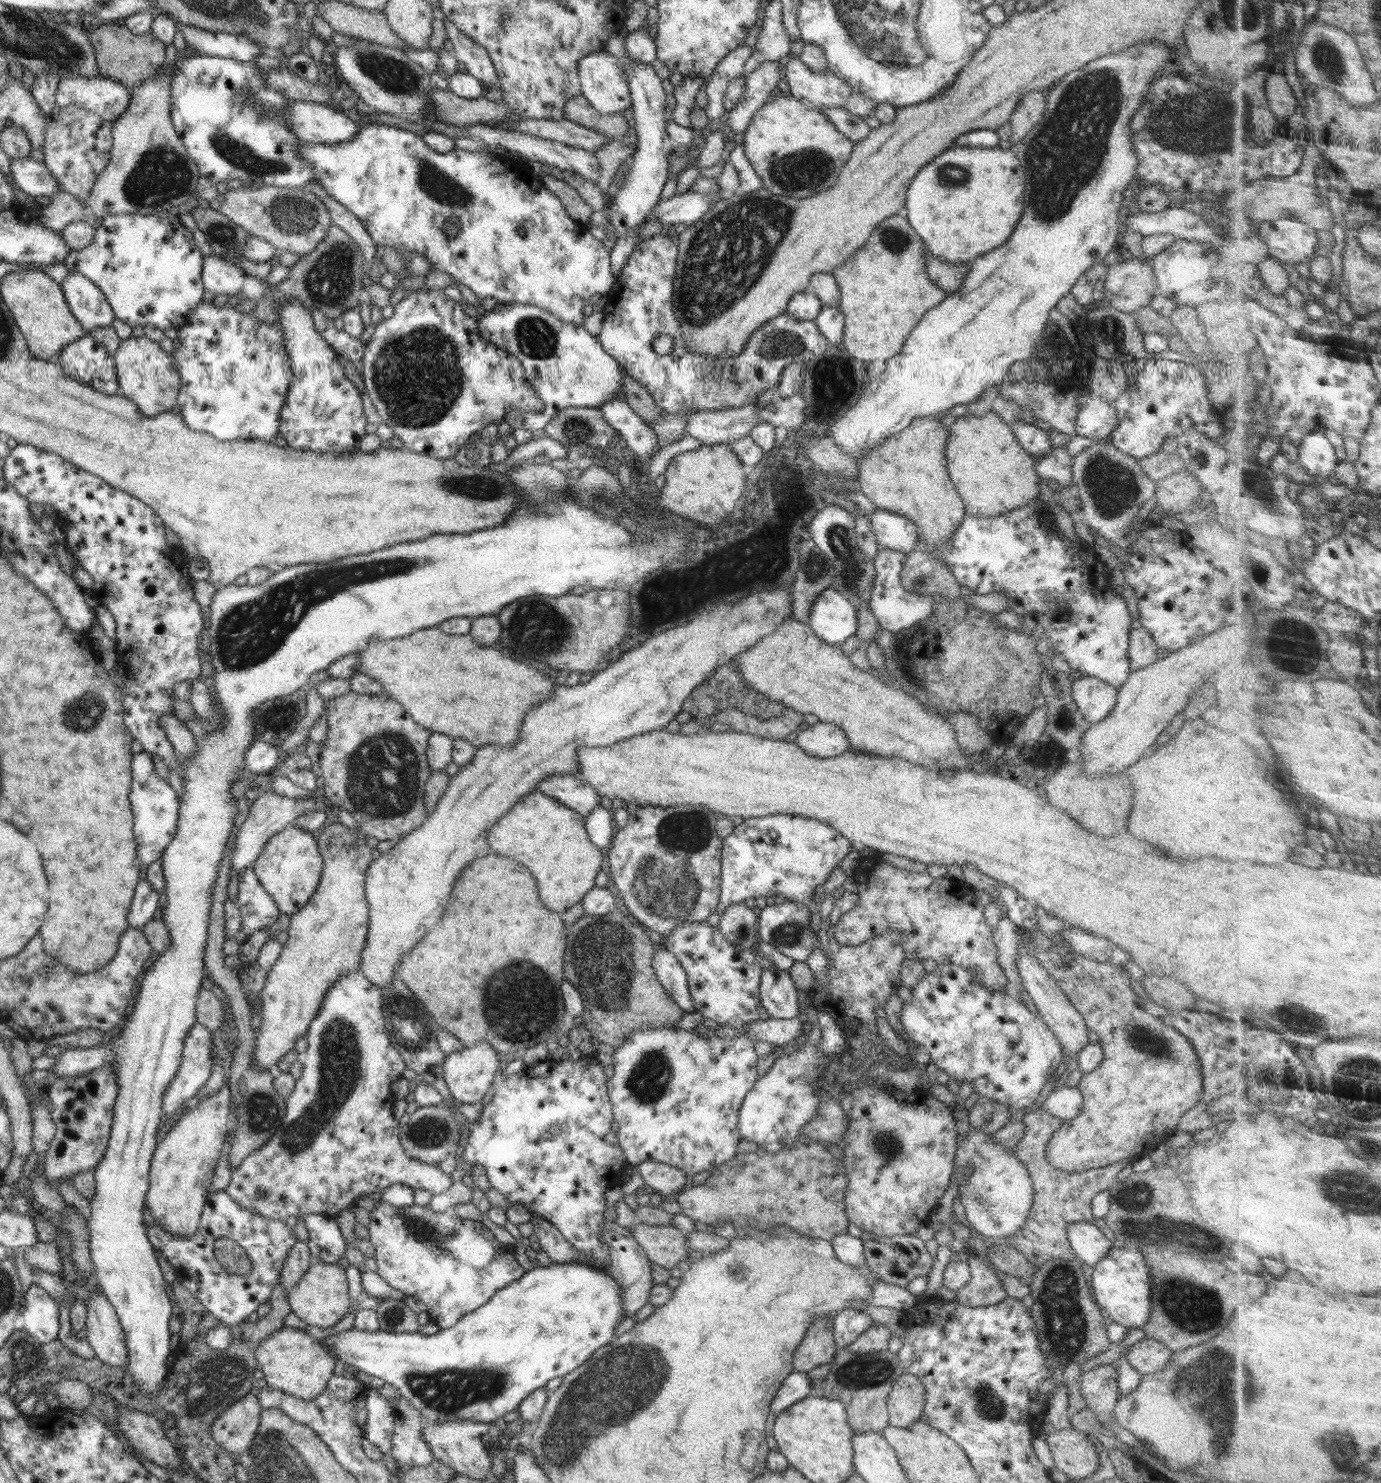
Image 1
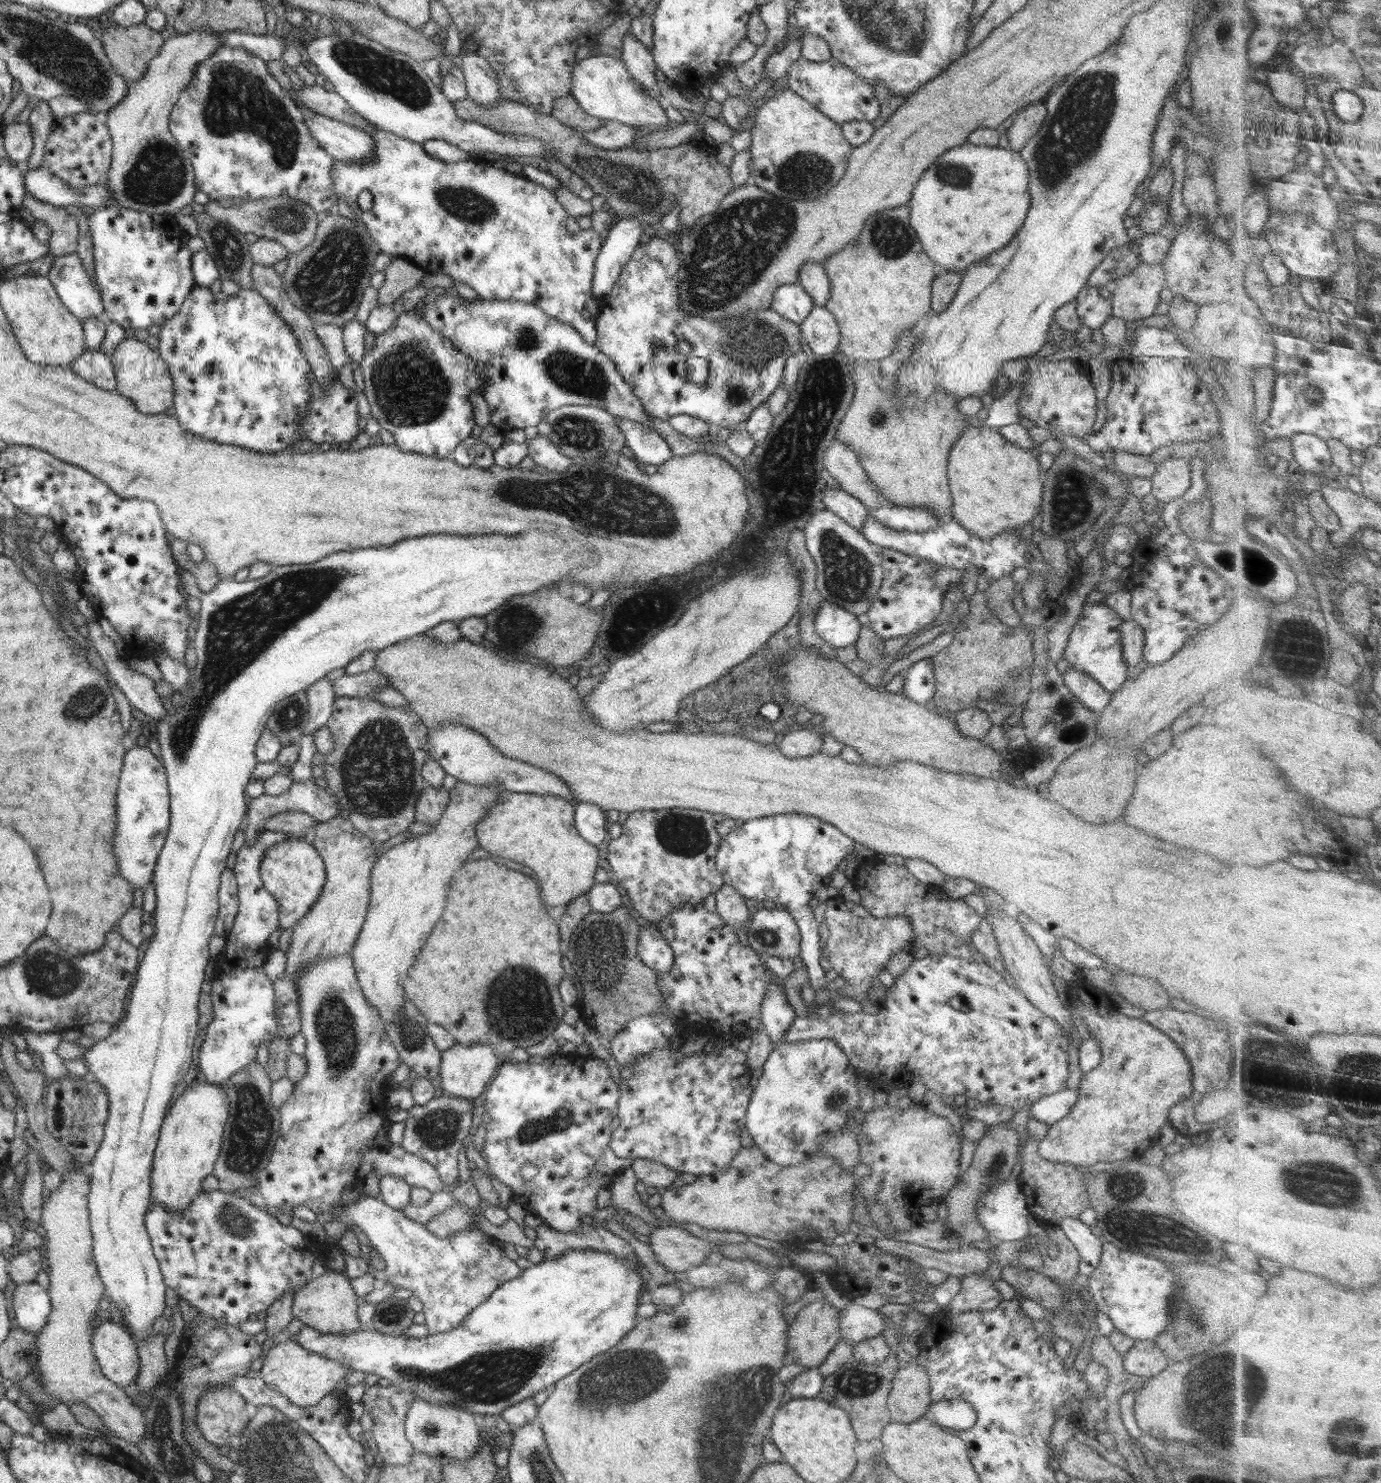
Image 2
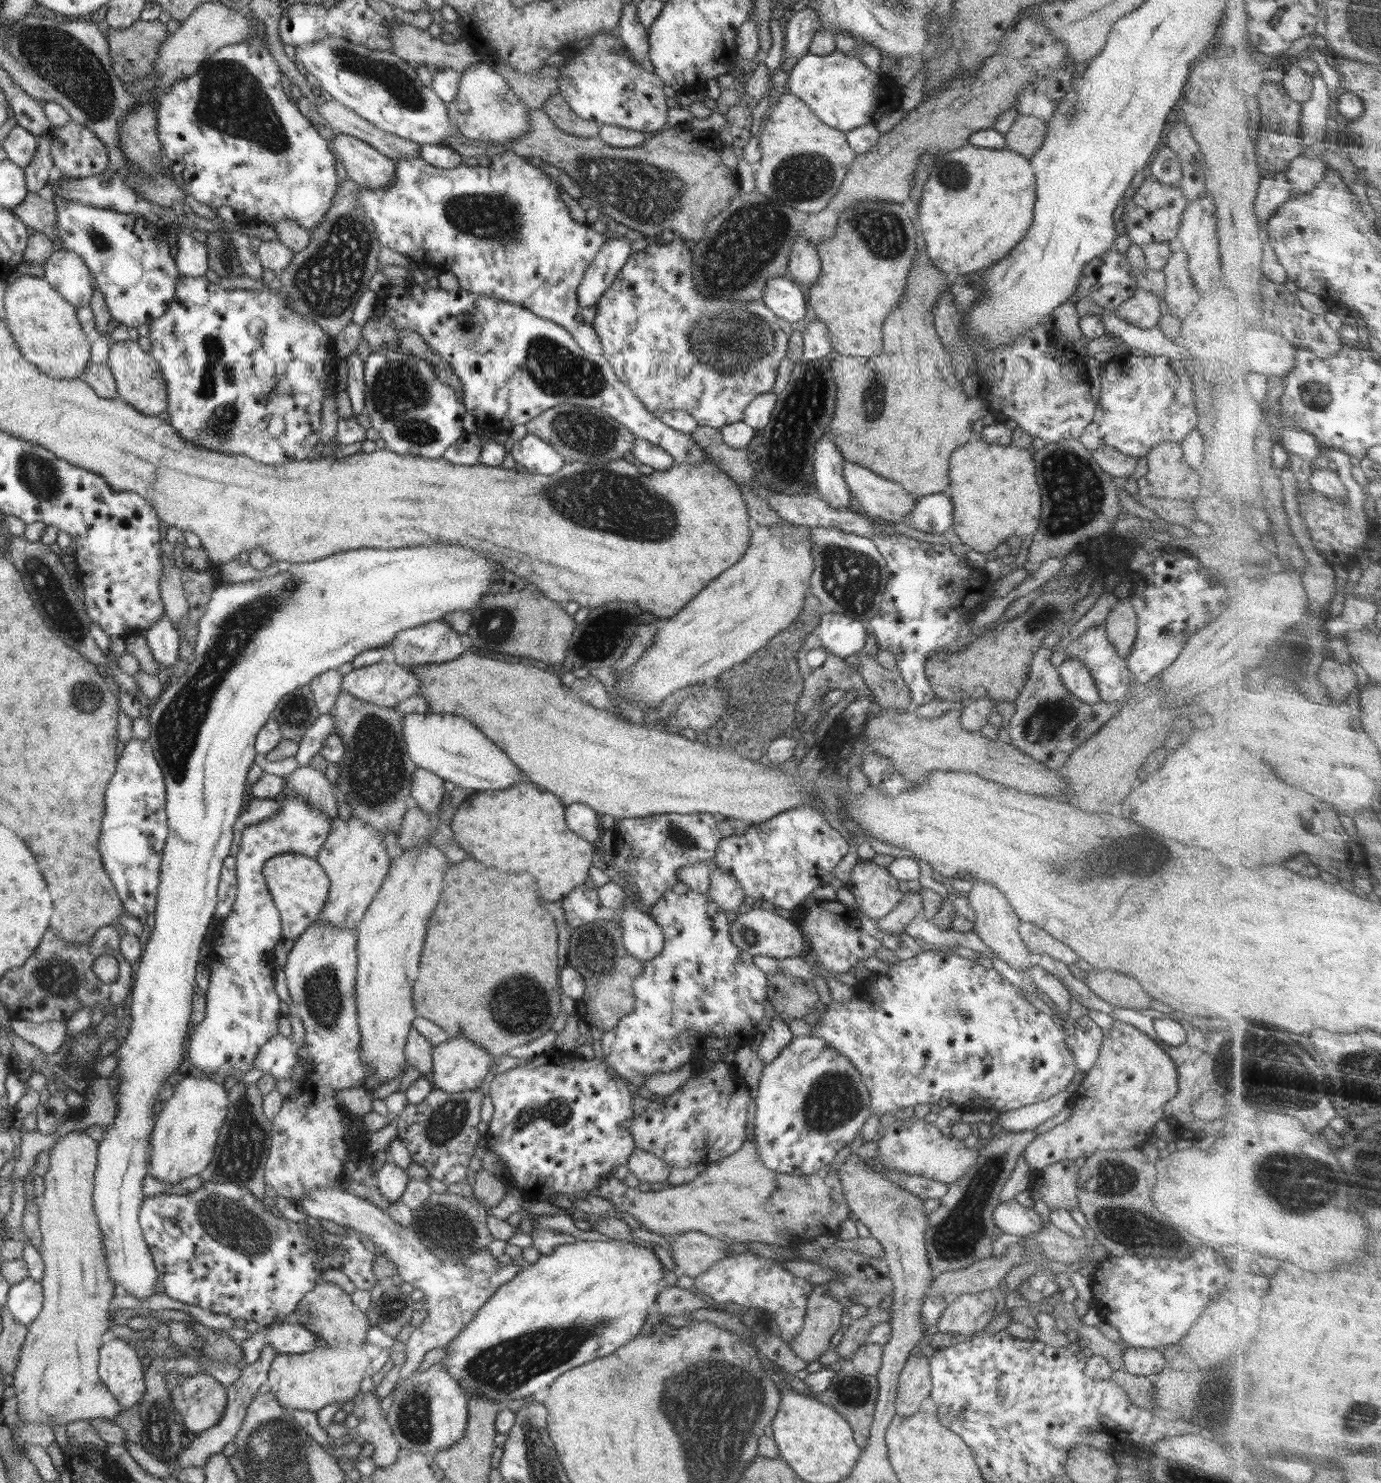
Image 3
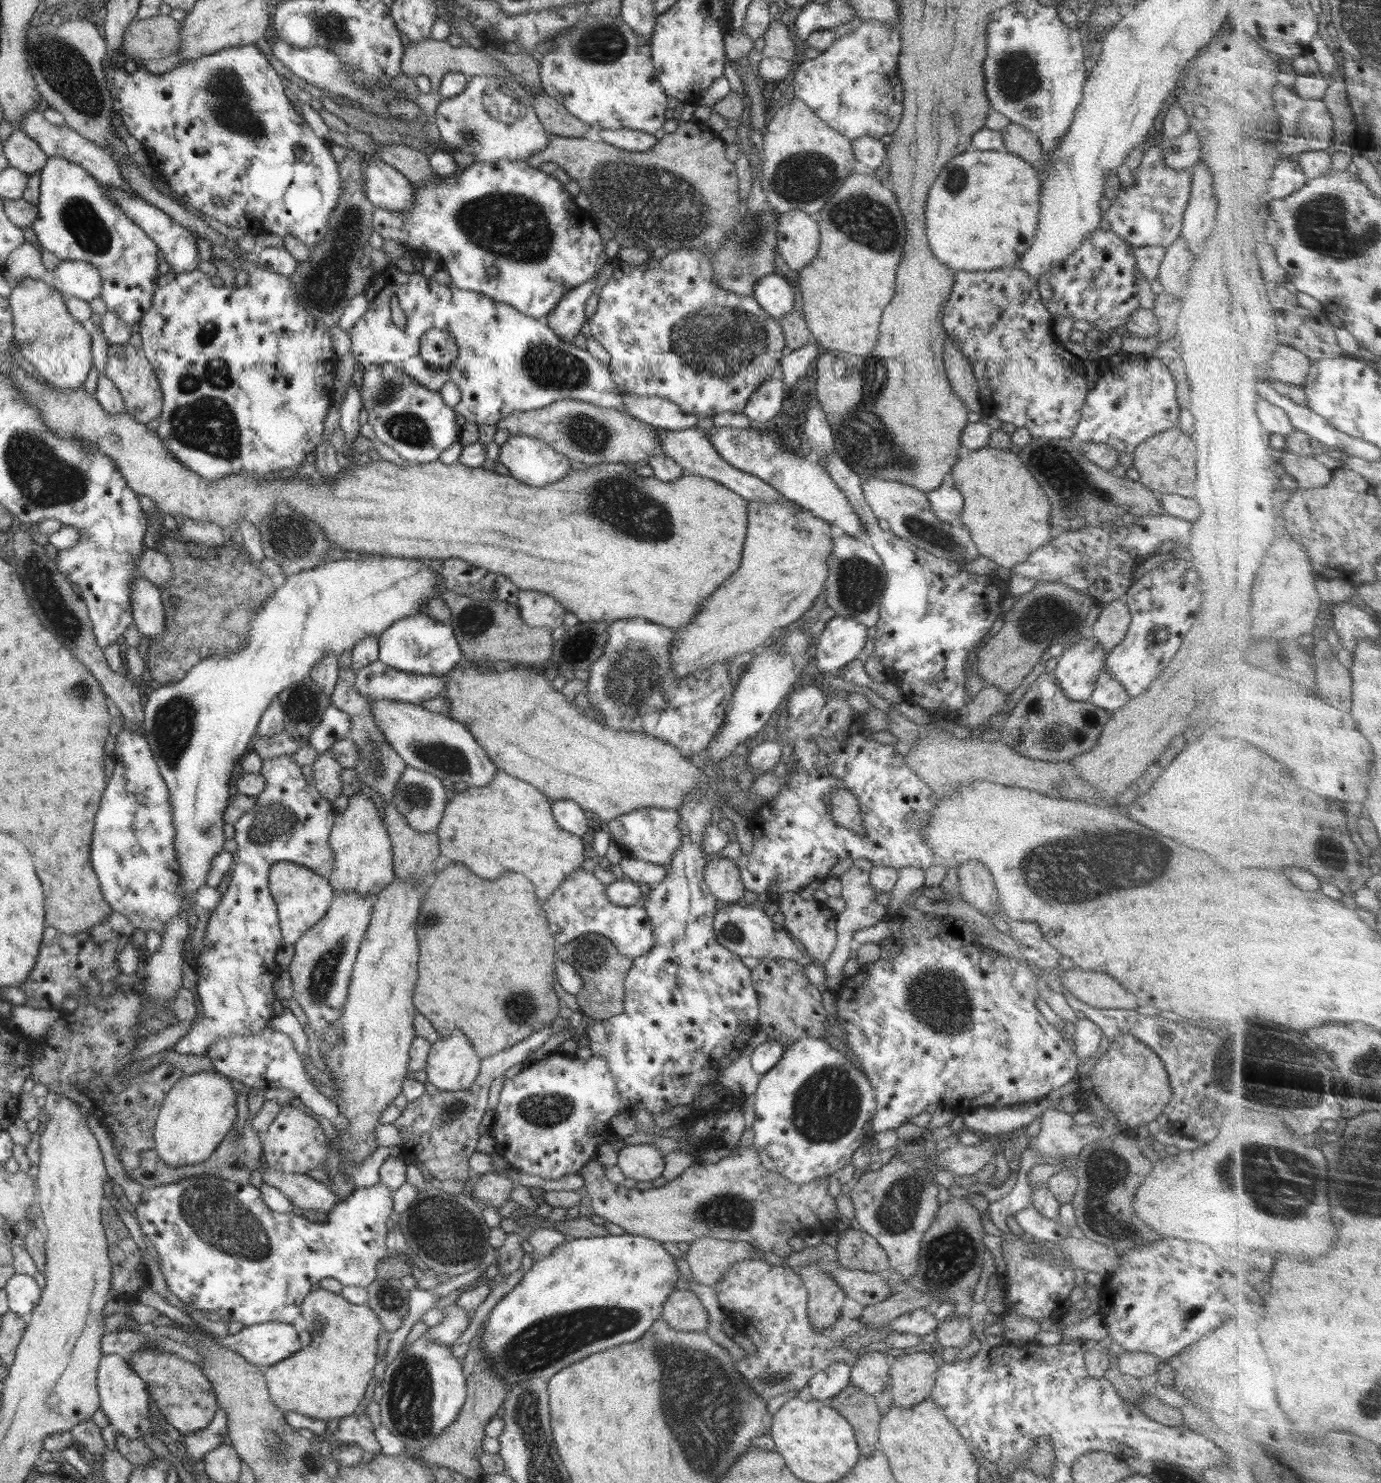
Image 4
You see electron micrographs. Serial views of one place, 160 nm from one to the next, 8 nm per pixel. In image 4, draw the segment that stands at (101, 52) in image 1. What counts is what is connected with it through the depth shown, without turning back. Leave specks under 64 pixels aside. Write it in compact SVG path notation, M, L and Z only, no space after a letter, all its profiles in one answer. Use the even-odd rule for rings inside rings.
M156 15L155 17L150 17L147 19L132 20L128 23L126 30L123 34L123 46L121 46L118 53L114 54L114 57L118 54L126 55L128 58L134 58L139 63L145 62L146 60L152 60L154 58L164 58L170 56L171 54L177 54L179 52L179 44L181 41L181 27L182 23L176 21L170 15Z

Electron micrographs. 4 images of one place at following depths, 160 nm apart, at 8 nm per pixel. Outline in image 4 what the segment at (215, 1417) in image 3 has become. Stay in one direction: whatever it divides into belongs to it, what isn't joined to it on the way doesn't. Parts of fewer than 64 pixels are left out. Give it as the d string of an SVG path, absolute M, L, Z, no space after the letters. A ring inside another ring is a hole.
M158 1349L137 1350L127 1359L133 1371L145 1382L154 1404L164 1416L166 1422L172 1424L181 1434L192 1434L206 1428L219 1409L212 1383L196 1363L181 1359L176 1353L159 1351Z

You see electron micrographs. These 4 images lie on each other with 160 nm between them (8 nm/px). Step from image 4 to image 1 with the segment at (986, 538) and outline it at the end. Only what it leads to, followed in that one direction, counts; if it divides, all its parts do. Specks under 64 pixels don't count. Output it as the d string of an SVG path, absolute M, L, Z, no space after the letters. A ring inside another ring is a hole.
M971 411L949 427L947 471L965 506L966 515L998 516L1035 501L1041 478L1032 456L1018 445L1011 425L997 414Z

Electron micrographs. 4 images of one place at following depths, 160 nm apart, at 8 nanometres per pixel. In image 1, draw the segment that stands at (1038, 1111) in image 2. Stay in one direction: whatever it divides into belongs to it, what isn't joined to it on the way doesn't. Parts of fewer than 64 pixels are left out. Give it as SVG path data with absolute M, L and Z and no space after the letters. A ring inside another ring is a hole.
M1062 1087L1060 1090L1054 1090L1043 1102L1043 1107L1050 1115L1062 1119L1062 1121L1070 1121L1076 1118L1082 1110L1084 1097L1078 1087Z

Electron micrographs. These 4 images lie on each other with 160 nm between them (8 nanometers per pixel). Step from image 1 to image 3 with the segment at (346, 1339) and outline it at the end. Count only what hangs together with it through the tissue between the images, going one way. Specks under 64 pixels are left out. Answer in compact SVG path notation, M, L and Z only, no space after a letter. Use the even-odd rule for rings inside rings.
M618 1239L613 1241L574 1241L570 1244L558 1245L554 1248L554 1252L549 1255L541 1255L536 1264L527 1264L512 1280L498 1287L498 1290L468 1323L468 1326L461 1330L460 1334L450 1344L445 1346L444 1349L449 1355L443 1359L443 1365L449 1375L463 1388L462 1392L466 1394L468 1399L472 1394L478 1394L478 1396L484 1396L486 1400L494 1400L502 1406L504 1402L509 1400L543 1395L557 1376L596 1358L612 1354L616 1348L624 1346L640 1332L648 1317L648 1308L656 1302L656 1297L664 1285L662 1267L661 1261L652 1249L632 1243L630 1239L622 1241ZM280 1322L275 1325L261 1327L250 1338L240 1341L239 1346L247 1364L252 1364L260 1358L261 1350L271 1344L274 1350L284 1354L302 1354L316 1348L317 1336L301 1324Z

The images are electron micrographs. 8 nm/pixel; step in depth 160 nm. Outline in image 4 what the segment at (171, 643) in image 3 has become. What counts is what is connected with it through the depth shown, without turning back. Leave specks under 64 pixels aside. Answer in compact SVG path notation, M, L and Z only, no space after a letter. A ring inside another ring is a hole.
M138 577L131 584L133 624L142 636L150 640L160 638L165 629L164 603L161 590L146 577Z

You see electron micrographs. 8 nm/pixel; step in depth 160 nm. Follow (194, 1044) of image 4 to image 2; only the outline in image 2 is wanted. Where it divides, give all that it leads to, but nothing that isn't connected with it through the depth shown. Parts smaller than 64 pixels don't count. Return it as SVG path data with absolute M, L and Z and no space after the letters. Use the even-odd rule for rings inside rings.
M264 831L262 834L259 834L259 837L253 842L251 843L250 841L246 841L243 843L243 845L239 848L239 852L238 852L238 856L236 858L236 864L234 864L234 869L231 870L236 877L237 880L237 895L239 898L239 909L238 909L238 915L236 916L236 920L233 924L232 930L230 930L230 932L227 934L227 936L225 937L226 940L226 948L224 948L224 952L221 953L219 955L219 957L217 957L217 959L215 960L215 969L214 969L214 977L211 979L211 990L210 990L210 998L211 998L211 1003L212 1003L212 1012L213 1012L213 1017L212 1020L209 1022L209 1026L206 1027L206 1034L204 1034L204 1042L202 1042L202 1045L199 1049L199 1053L200 1055L198 1056L198 1066L199 1066L199 1070L200 1072L202 1072L202 1074L204 1074L204 1078L206 1078L206 1082L213 1084L213 1085L220 1085L221 1082L227 1082L227 1080L234 1076L237 1072L240 1072L241 1070L244 1070L244 1068L246 1068L247 1066L250 1066L250 1064L252 1064L253 1062L255 1062L255 1058L256 1058L256 1053L257 1050L260 1046L260 1044L262 1044L262 1042L268 1042L271 1041L274 1037L277 1036L277 1018L276 1018L276 1003L275 1003L275 992L272 986L273 981L270 980L270 978L268 978L267 972L263 969L263 964L264 964L264 959L266 958L266 955L269 953L270 951L270 947L269 947L269 941L268 938L270 938L270 936L272 936L272 934L274 934L274 932L276 932L276 930L279 929L279 904L276 902L276 899L265 889L265 886L263 885L263 880L261 879L260 873L259 873L259 868L260 868L260 863L261 860L263 859L264 853L266 852L266 850L268 850L268 848L270 848L271 846L274 846L275 844L278 844L279 842L282 842L283 840L286 840L289 837L294 837L294 836L288 836L288 834L286 834L285 832L278 832L278 831Z

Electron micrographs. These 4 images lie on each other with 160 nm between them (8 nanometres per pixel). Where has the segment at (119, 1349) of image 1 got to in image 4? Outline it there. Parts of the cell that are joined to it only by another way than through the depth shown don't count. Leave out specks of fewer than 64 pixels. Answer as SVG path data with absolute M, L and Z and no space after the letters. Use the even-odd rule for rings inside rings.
M114 1353L101 1356L97 1370L97 1391L100 1396L100 1410L119 1434L126 1438L142 1439L150 1433L150 1395L145 1382L133 1371L127 1359Z

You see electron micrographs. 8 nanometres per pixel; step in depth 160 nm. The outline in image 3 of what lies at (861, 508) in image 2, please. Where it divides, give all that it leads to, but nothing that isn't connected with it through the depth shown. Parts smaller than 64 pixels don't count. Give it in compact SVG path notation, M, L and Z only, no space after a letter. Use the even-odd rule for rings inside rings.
M822 436L816 442L814 453L814 476L817 494L832 508L847 508L851 501L851 490L843 477L841 452L837 450L828 436Z

